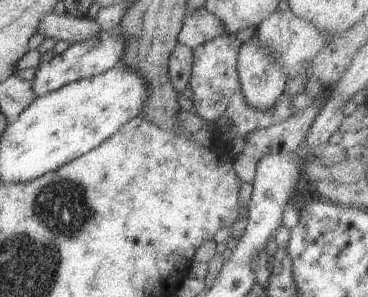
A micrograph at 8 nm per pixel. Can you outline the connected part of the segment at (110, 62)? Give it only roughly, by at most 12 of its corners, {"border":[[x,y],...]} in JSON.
{"border":[[117,29],[73,44],[36,68],[30,81],[44,96],[120,63]]}

